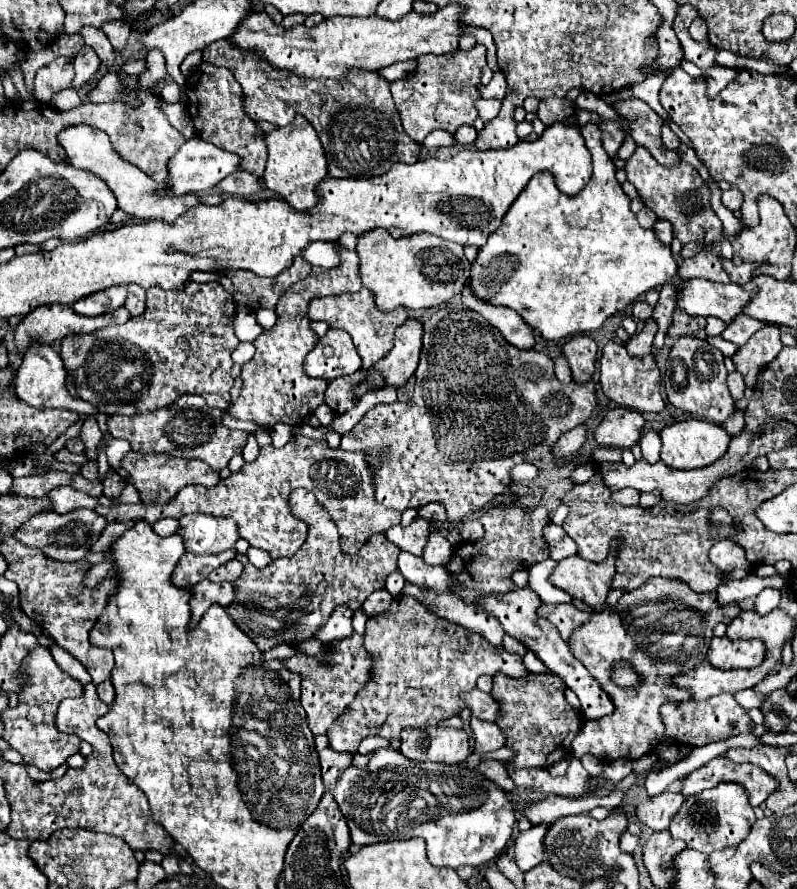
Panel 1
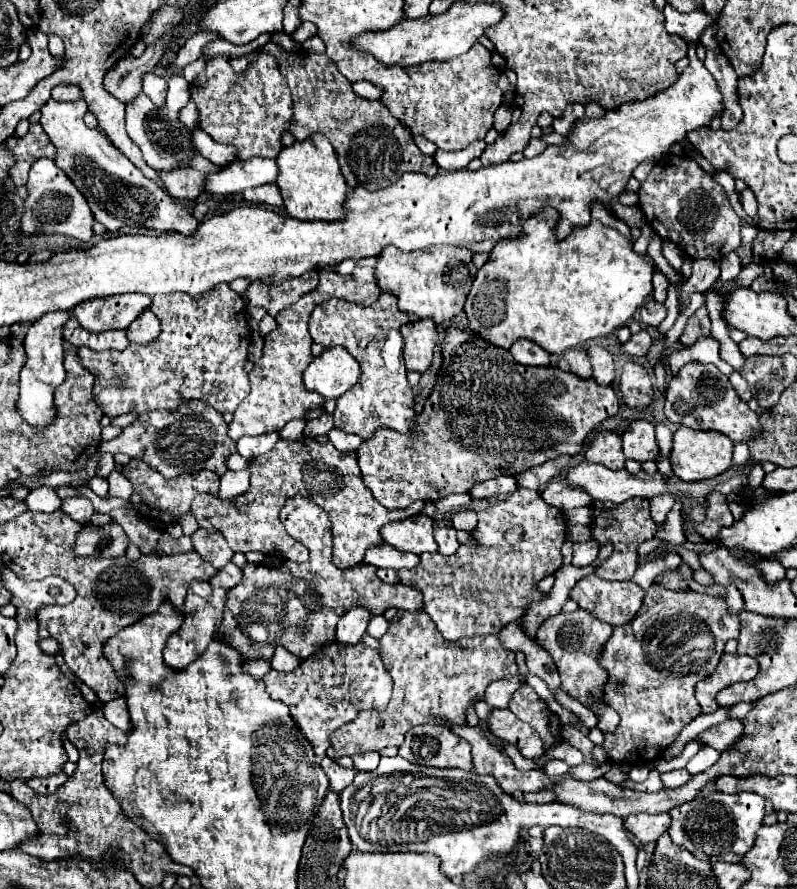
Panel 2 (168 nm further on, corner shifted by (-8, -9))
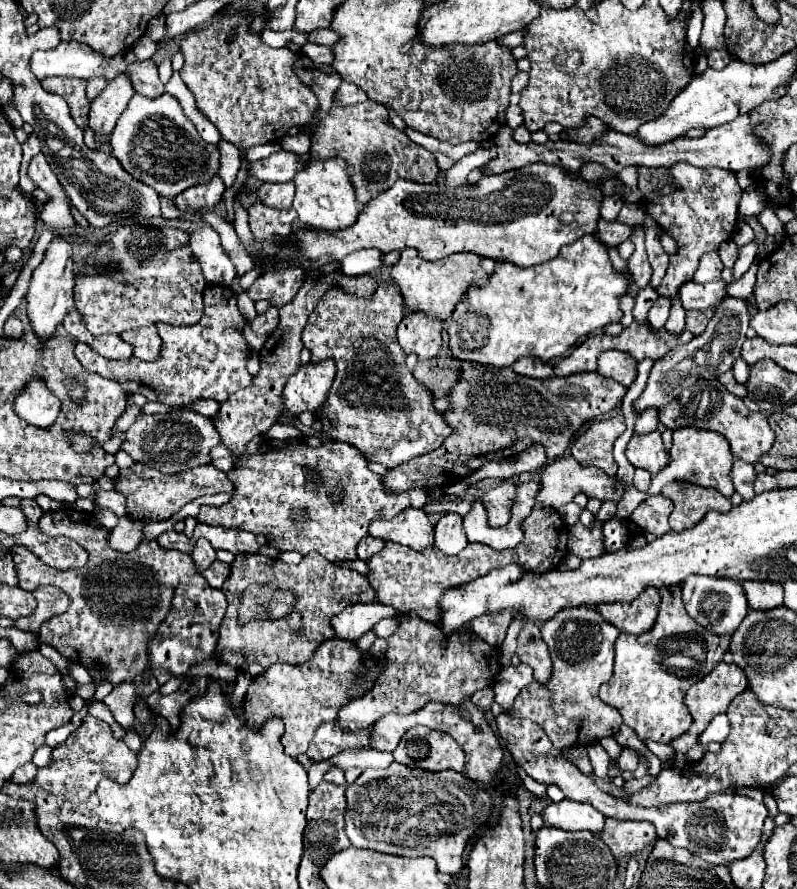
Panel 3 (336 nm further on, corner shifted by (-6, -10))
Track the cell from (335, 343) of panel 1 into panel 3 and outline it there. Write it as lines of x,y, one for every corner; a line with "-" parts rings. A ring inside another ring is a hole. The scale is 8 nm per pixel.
323,361
315,365
303,365
293,373
281,393
285,411
299,415
303,411
315,411
323,405
323,397
327,397
327,389
331,389
331,381
335,379
333,361

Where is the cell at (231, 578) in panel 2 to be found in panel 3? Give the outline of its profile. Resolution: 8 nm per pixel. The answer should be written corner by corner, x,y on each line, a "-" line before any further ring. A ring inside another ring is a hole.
213,561
213,565
203,571
203,577
207,579
207,583
211,587
219,589
225,583
225,579
229,577
229,565
223,563
223,561

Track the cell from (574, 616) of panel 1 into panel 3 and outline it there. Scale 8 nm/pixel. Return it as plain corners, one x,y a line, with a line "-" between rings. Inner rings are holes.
595,607
563,609
559,617
541,627
543,641
549,647
553,673
547,685
533,681
515,699
509,715
539,723
557,749
585,747
603,737
613,737
623,725
621,713
599,699
599,687
613,673
613,655
619,629
607,623

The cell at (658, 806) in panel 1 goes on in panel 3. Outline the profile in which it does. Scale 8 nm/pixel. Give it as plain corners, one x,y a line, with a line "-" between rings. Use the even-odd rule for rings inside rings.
607,819
603,831
597,833
599,839
607,843
613,857
619,861
623,857
635,855
643,851
655,839
655,827
647,825
645,821
615,821

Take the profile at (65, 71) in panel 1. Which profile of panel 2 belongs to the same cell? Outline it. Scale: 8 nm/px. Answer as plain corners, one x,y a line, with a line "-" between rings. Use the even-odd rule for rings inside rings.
55,86
51,90
51,98
55,98
55,100
79,100
81,90
77,86

